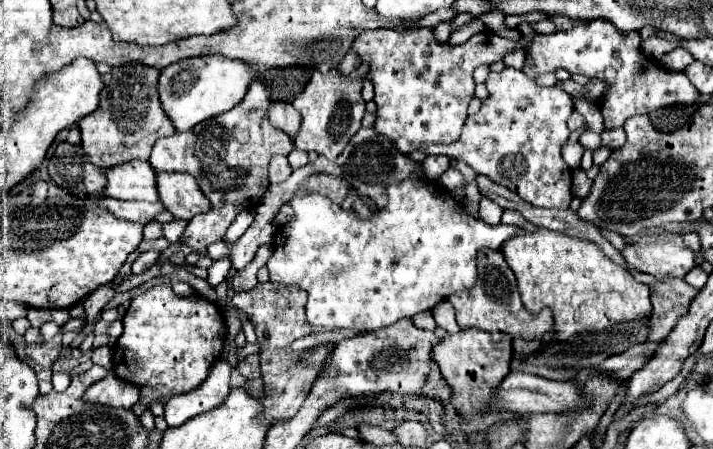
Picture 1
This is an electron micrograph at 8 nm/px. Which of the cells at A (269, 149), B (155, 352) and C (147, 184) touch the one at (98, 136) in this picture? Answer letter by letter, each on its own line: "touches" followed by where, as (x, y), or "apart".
A: touches (156, 141)
B: apart
C: touches (125, 162)

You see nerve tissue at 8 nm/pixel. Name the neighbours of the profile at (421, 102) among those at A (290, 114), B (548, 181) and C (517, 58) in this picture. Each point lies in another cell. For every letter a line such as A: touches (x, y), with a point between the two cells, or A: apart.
A: apart
B: touches (447, 143)
C: touches (511, 50)

